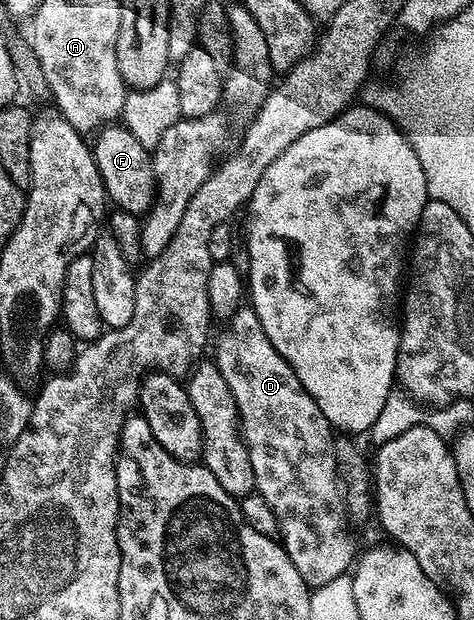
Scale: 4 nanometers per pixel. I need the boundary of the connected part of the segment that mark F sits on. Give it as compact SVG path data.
M115 121L98 127L92 139L94 160L100 169L106 198L119 211L143 216L154 201L154 160L152 151L133 136L121 122Z

